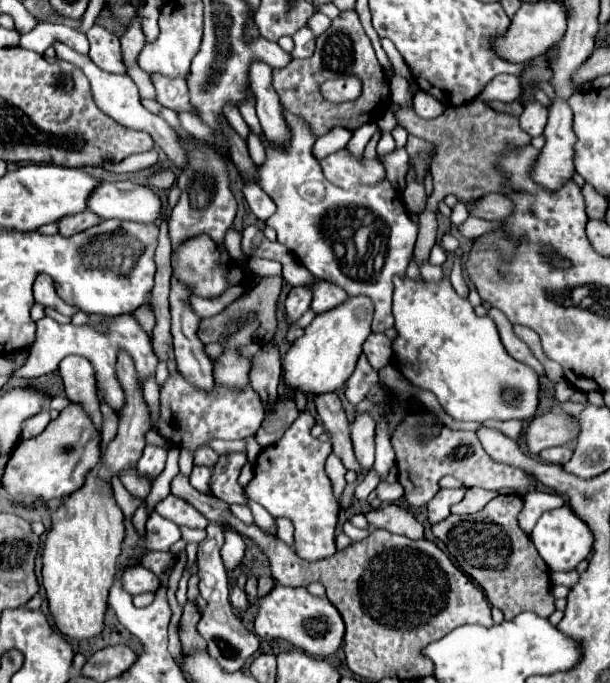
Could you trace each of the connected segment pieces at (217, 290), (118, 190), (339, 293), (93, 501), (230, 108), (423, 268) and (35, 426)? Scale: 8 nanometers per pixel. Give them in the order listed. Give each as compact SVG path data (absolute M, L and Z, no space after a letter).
M198 235L178 247L172 255L172 269L184 283L192 283L200 297L214 297L232 287L226 281L228 269L220 263L216 245L206 235Z
M104 181L88 199L88 209L100 219L122 219L136 223L154 223L162 215L162 201L148 185L132 181Z
M314 279L314 283L306 285L306 289L312 293L312 309L316 313L324 313L344 303L344 297L348 297L344 289L340 289L336 283L328 283L326 279Z
M88 473L86 483L64 499L62 507L52 513L52 531L48 533L44 545L44 567L42 567L42 585L48 597L50 615L58 631L70 639L92 639L104 629L104 613L108 607L108 593L116 575L116 561L124 541L124 515L112 497L112 489L104 487L94 473Z
M228 103L228 105L224 105L224 115L226 115L226 119L228 119L228 123L236 129L236 133L240 135L240 137L248 137L248 125L246 125L246 121L242 119L242 115L240 115L240 111L238 111L238 107L236 105L232 105L232 103Z
M424 263L424 265L420 265L420 275L422 275L424 281L440 281L442 279L442 269L438 265Z
M44 407L40 411L40 415L34 415L32 419L26 419L26 423L22 427L22 439L32 439L32 437L40 435L46 429L48 423L50 423L50 415L48 415L48 407Z

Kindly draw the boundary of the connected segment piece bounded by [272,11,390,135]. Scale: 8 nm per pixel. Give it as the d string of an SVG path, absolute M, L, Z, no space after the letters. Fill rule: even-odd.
M356 11L340 13L338 19L332 21L330 29L318 37L316 51L310 59L294 59L284 69L274 69L274 89L280 95L282 107L290 109L292 113L298 113L300 117L308 119L312 131L316 135L324 135L334 127L344 127L348 131L354 131L356 127L364 123L378 121L384 111L390 107L390 89L388 89L388 77L382 71L382 65L378 63L372 43L368 35L364 33L360 19ZM344 75L356 75L362 79L362 95L348 103L330 103L322 97L320 85L328 79L344 77Z

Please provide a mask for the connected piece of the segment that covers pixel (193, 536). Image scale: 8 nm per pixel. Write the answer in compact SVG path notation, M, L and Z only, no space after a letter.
M180 527L180 531L182 533L182 539L184 539L187 544L190 543L199 543L203 539L206 538L206 530L200 530L200 529L189 529L187 527Z

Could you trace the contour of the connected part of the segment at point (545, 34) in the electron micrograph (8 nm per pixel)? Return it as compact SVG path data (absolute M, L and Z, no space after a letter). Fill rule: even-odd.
M536 1L536 3L522 3L518 13L514 15L508 31L504 37L496 39L496 53L512 63L526 63L540 55L544 55L548 49L556 47L560 39L566 33L566 9L562 3L556 1Z

